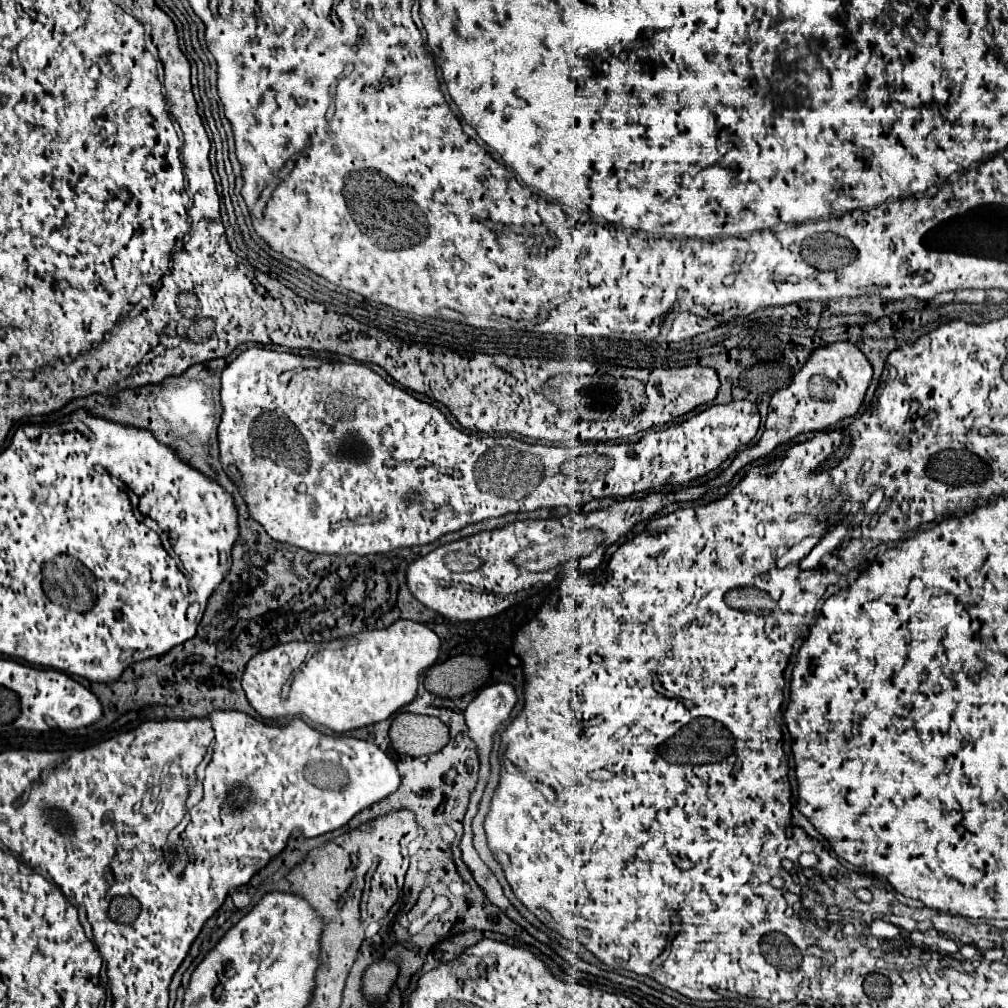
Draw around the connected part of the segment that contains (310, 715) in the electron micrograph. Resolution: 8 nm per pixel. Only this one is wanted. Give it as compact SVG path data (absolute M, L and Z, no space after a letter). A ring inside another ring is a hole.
M397 621L389 629L375 629L375 631L363 631L355 637L337 639L331 643L315 645L315 643L277 643L273 649L257 653L245 667L243 673L243 689L247 693L247 699L251 707L267 721L281 719L281 717L293 717L317 723L321 727L331 729L333 733L345 733L359 727L367 727L379 721L389 719L397 709L403 705L409 705L415 695L417 687L427 673L429 667L435 665L437 657L441 653L439 637L424 624L415 621ZM293 677L289 695L283 699L283 685L287 679Z

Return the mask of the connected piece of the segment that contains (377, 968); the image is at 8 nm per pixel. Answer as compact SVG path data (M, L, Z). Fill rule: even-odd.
M383 959L373 963L367 969L367 975L363 977L363 991L367 999L385 999L393 981L397 979L397 965Z

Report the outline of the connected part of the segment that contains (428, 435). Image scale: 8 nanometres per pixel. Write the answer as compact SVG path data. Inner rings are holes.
M249 347L245 349L235 361L231 361L223 373L221 373L221 407L223 407L223 415L221 415L221 422L218 426L218 443L219 443L219 456L220 463L225 469L225 473L229 475L229 478L235 483L238 489L241 489L241 493L245 495L247 499L247 507L249 507L249 513L251 517L263 525L263 529L267 531L267 535L279 543L289 543L289 545L295 545L295 547L301 547L309 553L325 553L325 555L369 555L369 553L389 553L389 551L395 551L395 549L401 549L401 547L417 547L417 545L427 545L427 543L433 543L437 541L439 537L443 537L445 533L453 533L453 531L459 531L471 523L481 523L481 521L487 521L487 519L495 519L495 517L503 517L507 513L525 513L525 511L535 511L535 509L543 509L543 507L561 507L561 505L567 505L567 507L577 507L577 505L585 505L593 499L603 499L603 497L631 497L633 493L641 493L641 491L651 491L651 489L663 489L663 487L675 487L675 485L685 485L693 479L699 479L699 477L705 477L707 473L719 469L739 447L747 445L757 429L759 429L759 411L757 411L757 405L751 403L751 401L731 401L727 405L713 405L713 407L707 407L705 411L697 413L695 417L683 421L681 425L671 425L669 429L663 429L663 431L651 431L651 433L645 433L637 443L623 443L623 445L607 445L607 443L587 443L587 445L579 445L579 447L547 447L547 445L529 445L529 443L523 443L523 441L517 441L513 437L481 437L481 435L473 435L473 439L455 429L451 425L451 421L431 403L425 403L425 401L419 401L415 399L411 393L407 393L405 389L401 387L395 387L391 383L387 383L383 377L379 377L375 371L371 371L369 367L361 365L361 363L341 363L341 361L331 361L331 359L319 359L319 357L301 357L301 355L293 355L293 353L279 353L279 351L271 351L271 349L263 349L263 347ZM601 455L609 459L609 469L601 475Z

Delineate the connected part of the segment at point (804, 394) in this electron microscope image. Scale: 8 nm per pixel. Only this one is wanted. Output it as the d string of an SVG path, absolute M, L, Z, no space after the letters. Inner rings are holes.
M831 343L827 347L815 349L811 353L809 361L803 365L803 369L799 373L795 373L791 385L787 389L779 389L773 393L771 403L769 403L765 433L759 439L759 443L741 451L735 457L735 461L721 473L721 477L699 486L685 488L677 493L665 493L665 495L661 495L661 503L669 505L669 503L677 503L677 501L701 499L709 489L727 485L735 477L735 473L739 469L743 469L747 463L753 463L757 459L771 455L779 445L785 445L799 435L823 431L827 427L837 425L839 421L843 421L847 417L853 417L863 405L863 397L871 385L871 379L873 379L873 367L871 367L869 359L859 351L857 345Z

